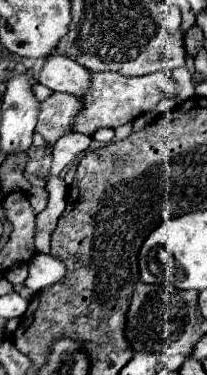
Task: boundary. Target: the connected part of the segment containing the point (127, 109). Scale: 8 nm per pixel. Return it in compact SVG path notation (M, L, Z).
M112 71L92 73L92 89L82 97L82 111L74 117L74 131L82 135L94 135L100 127L118 127L134 121L158 105L162 97L176 97L174 81L168 73L150 73L142 77L126 77Z

